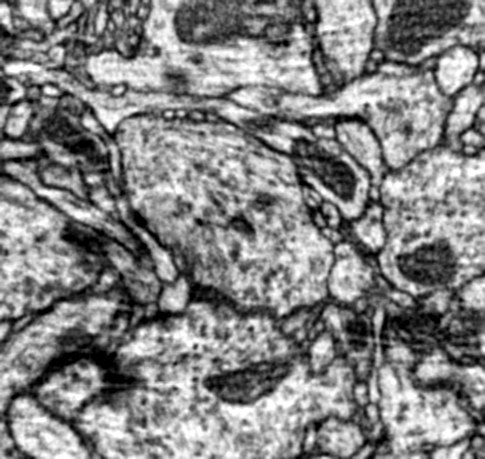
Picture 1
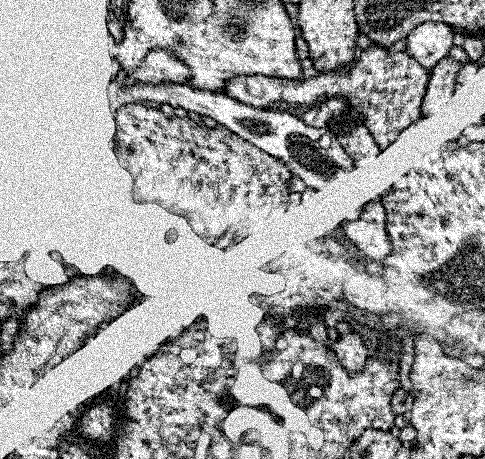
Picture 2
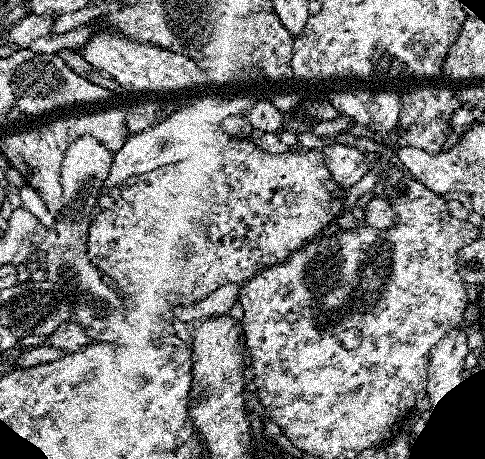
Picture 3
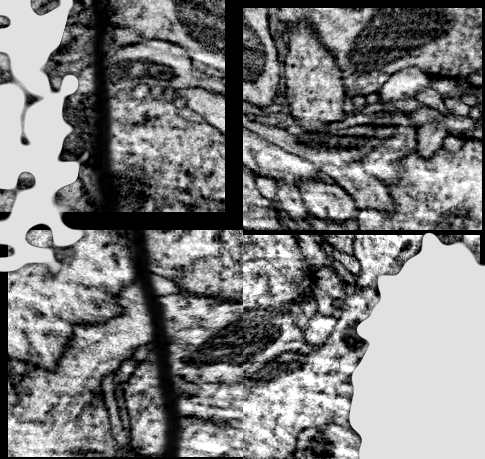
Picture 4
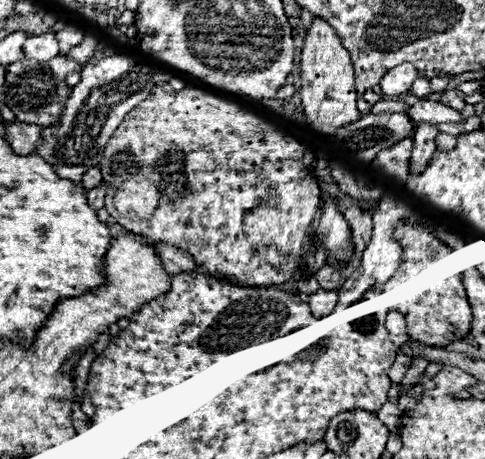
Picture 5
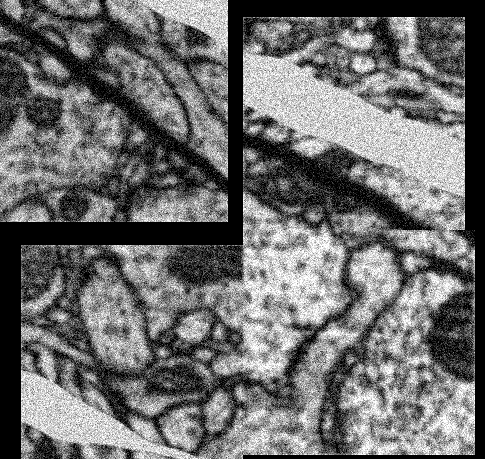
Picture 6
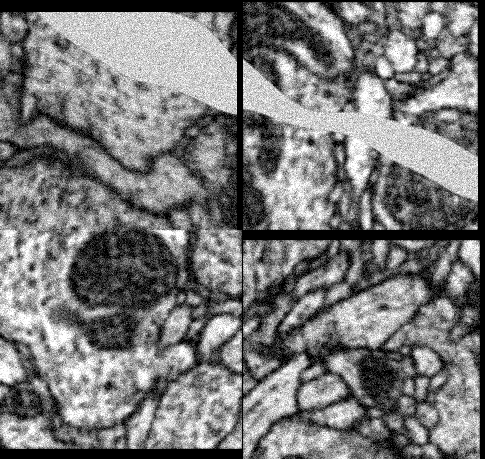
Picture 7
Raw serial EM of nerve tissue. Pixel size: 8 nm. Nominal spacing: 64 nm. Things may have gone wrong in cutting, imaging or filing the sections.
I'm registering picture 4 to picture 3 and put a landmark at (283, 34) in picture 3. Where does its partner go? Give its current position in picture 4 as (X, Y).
(412, 135)

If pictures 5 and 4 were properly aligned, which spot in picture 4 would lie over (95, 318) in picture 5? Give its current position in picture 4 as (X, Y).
(127, 344)

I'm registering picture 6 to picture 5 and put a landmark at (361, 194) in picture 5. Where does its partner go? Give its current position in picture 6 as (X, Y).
(73, 17)

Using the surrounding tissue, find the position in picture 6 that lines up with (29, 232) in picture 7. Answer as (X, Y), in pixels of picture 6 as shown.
(421, 420)

